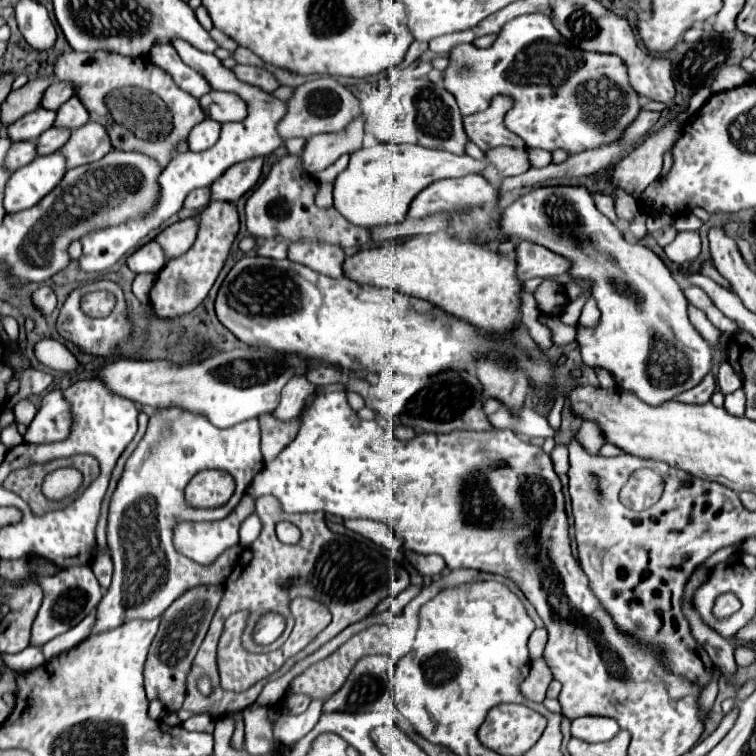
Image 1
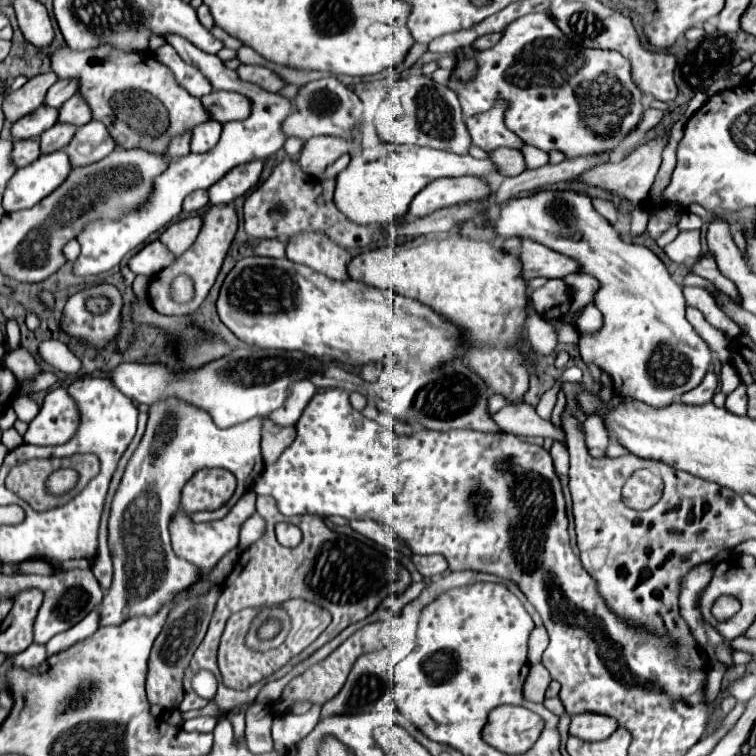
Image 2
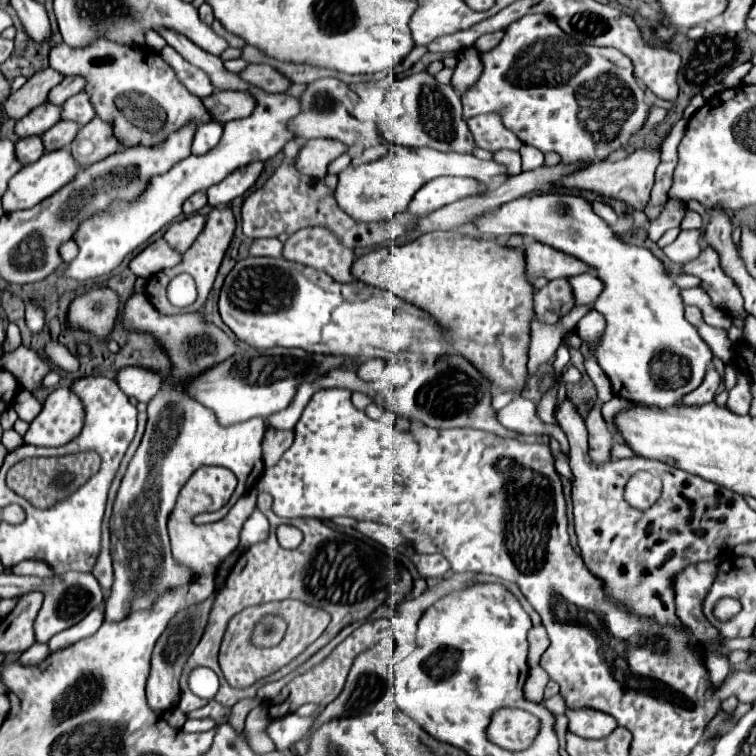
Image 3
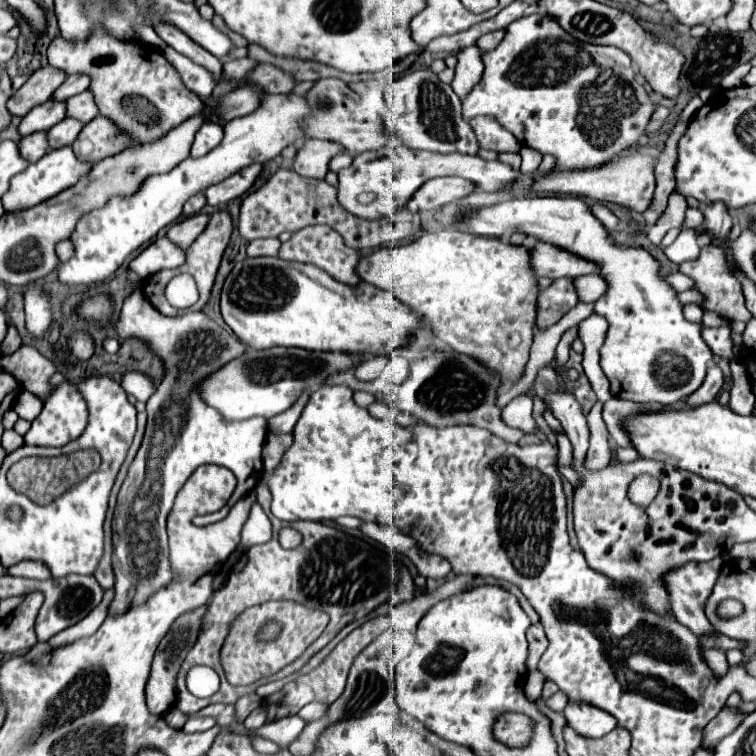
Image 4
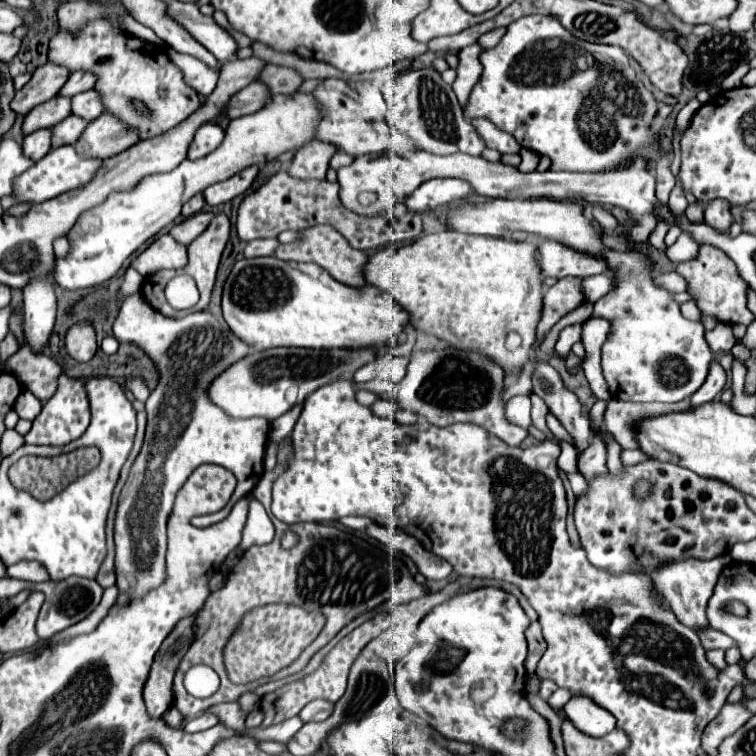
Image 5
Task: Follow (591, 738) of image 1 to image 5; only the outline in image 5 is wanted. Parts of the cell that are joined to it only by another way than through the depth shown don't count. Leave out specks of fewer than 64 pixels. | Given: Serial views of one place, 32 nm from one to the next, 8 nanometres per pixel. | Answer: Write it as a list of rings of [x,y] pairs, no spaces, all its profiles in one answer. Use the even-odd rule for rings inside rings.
[[[572,696],[564,712],[578,730],[590,736],[606,736],[616,728],[616,718],[594,700],[588,700],[588,696]]]

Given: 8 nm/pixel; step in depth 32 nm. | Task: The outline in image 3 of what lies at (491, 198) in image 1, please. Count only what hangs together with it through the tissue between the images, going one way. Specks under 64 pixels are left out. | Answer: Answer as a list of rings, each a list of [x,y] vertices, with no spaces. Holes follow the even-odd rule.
[[[436,178],[424,184],[420,192],[408,204],[408,212],[414,216],[422,216],[424,212],[434,212],[450,202],[472,196],[480,190],[480,184],[470,178]]]

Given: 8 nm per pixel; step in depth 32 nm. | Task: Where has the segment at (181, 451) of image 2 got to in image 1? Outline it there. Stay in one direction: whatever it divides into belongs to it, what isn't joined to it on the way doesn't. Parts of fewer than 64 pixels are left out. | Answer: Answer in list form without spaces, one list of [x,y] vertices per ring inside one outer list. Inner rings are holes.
[[[158,408],[156,414],[150,416],[148,430],[128,458],[118,488],[112,494],[108,512],[108,550],[114,562],[114,576],[108,592],[98,604],[92,634],[136,618],[152,620],[194,586],[224,584],[240,557],[239,545],[226,550],[214,564],[200,566],[178,556],[172,542],[168,542],[168,530],[172,530],[178,520],[206,522],[226,518],[262,468],[258,418],[220,430],[210,420],[204,420],[204,416],[184,408]],[[206,468],[230,472],[236,480],[236,492],[218,510],[190,510],[184,502],[184,486],[196,472]]]

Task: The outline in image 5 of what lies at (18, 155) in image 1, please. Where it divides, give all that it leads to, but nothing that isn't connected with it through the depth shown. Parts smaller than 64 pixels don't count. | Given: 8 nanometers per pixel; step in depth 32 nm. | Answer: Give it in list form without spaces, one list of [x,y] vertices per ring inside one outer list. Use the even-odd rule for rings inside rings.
[[[52,128],[46,130],[36,130],[32,134],[28,134],[22,142],[22,150],[28,158],[32,160],[40,160],[44,158],[52,148]]]

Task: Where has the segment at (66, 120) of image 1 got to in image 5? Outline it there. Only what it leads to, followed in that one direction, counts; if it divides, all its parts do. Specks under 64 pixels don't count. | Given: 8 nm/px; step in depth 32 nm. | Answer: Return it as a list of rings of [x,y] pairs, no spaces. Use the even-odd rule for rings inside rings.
[[[88,90],[82,94],[76,94],[72,98],[72,114],[84,116],[86,120],[94,120],[104,112],[102,96],[96,90]]]

